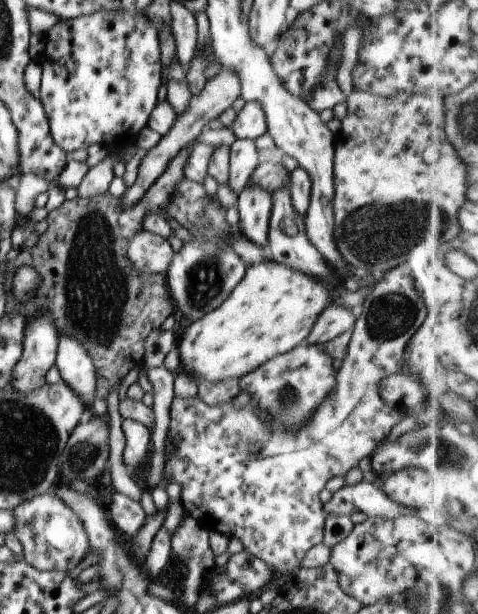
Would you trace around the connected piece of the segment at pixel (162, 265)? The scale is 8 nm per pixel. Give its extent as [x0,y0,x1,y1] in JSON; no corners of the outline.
[126,229,174,277]

